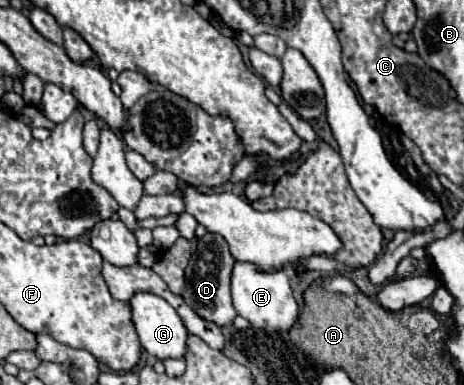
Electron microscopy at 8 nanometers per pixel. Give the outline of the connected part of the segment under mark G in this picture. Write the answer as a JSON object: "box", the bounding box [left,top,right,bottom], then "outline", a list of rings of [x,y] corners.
{"box":[128,293,188,359],"outline":[[[134,293],[134,297],[128,301],[130,311],[132,311],[132,321],[136,327],[136,333],[140,337],[140,345],[154,357],[158,359],[168,359],[168,357],[184,357],[186,353],[186,337],[188,331],[184,323],[180,321],[178,313],[158,295],[154,293]]]}

